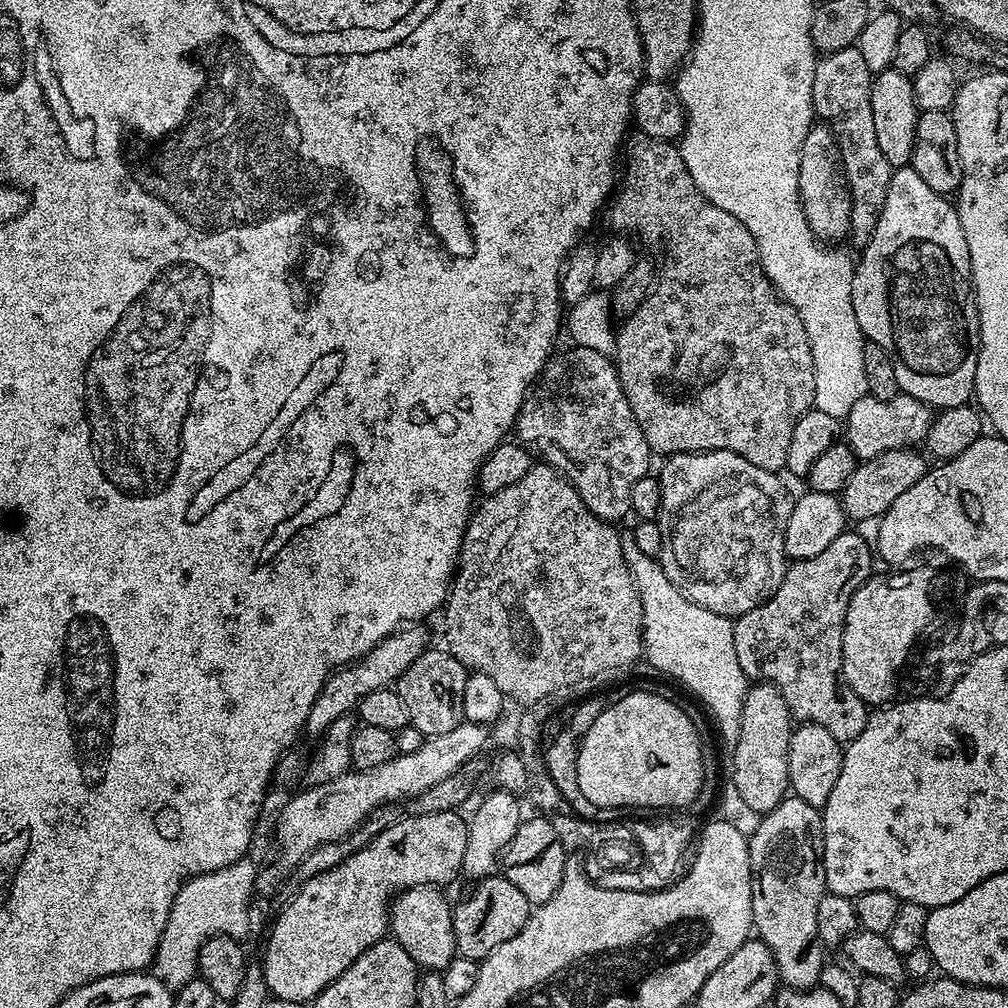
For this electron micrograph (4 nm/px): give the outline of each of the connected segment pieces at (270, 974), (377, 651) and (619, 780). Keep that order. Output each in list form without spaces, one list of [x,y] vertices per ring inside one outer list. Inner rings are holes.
[[[459,811],[431,812],[430,814],[405,815],[405,820],[393,819],[366,846],[346,858],[334,870],[318,874],[302,885],[299,892],[283,905],[280,917],[272,924],[268,945],[264,948],[262,967],[266,986],[275,999],[298,1002],[302,1006],[315,1000],[316,995],[330,982],[334,982],[370,946],[385,939],[390,928],[390,905],[394,897],[405,888],[417,888],[423,884],[445,886],[455,876],[461,875],[462,854],[466,854],[468,825]]]
[[[405,626],[399,632],[393,632],[382,642],[378,642],[378,646],[374,646],[359,660],[337,668],[322,686],[318,698],[314,698],[314,706],[304,723],[304,732],[313,738],[323,736],[330,722],[334,722],[334,718],[351,713],[359,701],[366,698],[371,691],[395,685],[396,679],[406,671],[410,662],[429,651],[428,632],[420,627],[424,626]]]
[[[628,692],[621,700],[612,700],[607,705],[607,708],[602,710],[602,714],[599,714],[598,718],[595,719],[590,730],[587,730],[584,735],[579,737],[578,743],[577,768],[579,789],[582,790],[582,793],[585,794],[590,802],[594,802],[594,806],[600,808],[646,806],[654,807],[657,810],[663,810],[663,808],[684,808],[687,804],[689,806],[695,805],[697,797],[705,791],[702,734],[696,729],[692,717],[687,711],[684,713],[674,701],[667,700],[666,697],[659,696],[656,692]]]

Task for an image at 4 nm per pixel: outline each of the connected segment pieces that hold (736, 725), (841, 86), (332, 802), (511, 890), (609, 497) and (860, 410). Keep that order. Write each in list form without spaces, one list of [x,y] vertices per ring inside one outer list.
[[[631,530],[620,532],[622,554],[630,570],[630,578],[640,592],[644,615],[643,659],[649,660],[660,672],[672,680],[685,684],[706,707],[712,711],[711,723],[716,723],[720,736],[735,742],[740,733],[740,715],[744,695],[750,687],[742,666],[738,666],[738,654],[734,654],[733,621],[727,616],[714,614],[685,596],[666,578],[664,567],[657,557],[636,552],[632,548],[634,534]]]
[[[855,45],[842,50],[829,52],[823,55],[816,63],[814,74],[814,90],[812,91],[813,113],[835,133],[838,141],[838,150],[842,150],[842,162],[846,170],[848,188],[852,192],[852,230],[850,240],[857,246],[868,243],[874,234],[874,226],[878,226],[878,218],[882,214],[882,206],[886,206],[886,190],[890,186],[893,166],[886,162],[882,149],[878,147],[878,138],[875,133],[873,110],[870,105],[872,93],[872,73]]]
[[[465,722],[454,726],[454,730],[450,730],[450,734],[438,734],[425,739],[424,745],[418,750],[414,750],[414,754],[406,754],[405,756],[398,754],[390,762],[386,762],[369,772],[349,770],[345,776],[334,782],[305,787],[303,789],[305,792],[298,793],[280,812],[280,821],[276,824],[276,853],[273,854],[272,861],[265,868],[263,865],[257,871],[255,891],[259,895],[261,892],[264,896],[270,895],[273,891],[273,895],[283,885],[289,873],[302,862],[302,858],[306,858],[306,854],[310,854],[310,850],[314,850],[319,844],[334,842],[343,836],[349,836],[377,810],[383,809],[385,806],[392,806],[388,804],[394,803],[395,800],[402,799],[401,801],[403,801],[405,798],[420,796],[426,790],[438,786],[438,782],[442,782],[442,778],[457,775],[461,771],[460,767],[467,760],[472,760],[479,754],[480,747],[488,740],[488,732],[489,729],[485,725]]]
[[[503,874],[475,881],[471,887],[472,893],[460,905],[457,903],[453,907],[452,921],[457,953],[479,962],[498,950],[502,942],[510,942],[510,938],[514,938],[514,934],[518,934],[518,930],[526,926],[534,906],[528,901],[526,894],[522,894],[522,890],[518,890],[518,886],[514,886],[514,882],[510,882]]]
[[[572,346],[571,349],[560,355],[559,352],[553,353],[544,365],[543,371],[537,377],[536,383],[529,389],[528,395],[524,397],[524,402],[520,407],[519,414],[516,416],[514,425],[514,434],[516,432],[517,441],[532,452],[535,457],[541,461],[551,465],[569,484],[575,486],[579,497],[585,502],[587,508],[595,514],[600,520],[608,523],[617,523],[616,520],[622,519],[631,513],[630,493],[634,488],[634,484],[638,482],[638,478],[646,476],[650,471],[650,458],[652,451],[646,442],[645,435],[642,434],[641,427],[638,426],[637,419],[634,418],[629,400],[625,396],[625,392],[621,388],[620,376],[616,372],[615,363],[607,356],[596,350],[590,350],[586,347]]]
[[[897,394],[889,400],[879,400],[866,395],[854,402],[854,410],[846,417],[846,443],[854,450],[857,461],[869,460],[886,450],[910,448],[919,445],[919,440],[927,441],[933,419],[933,409],[913,396]]]

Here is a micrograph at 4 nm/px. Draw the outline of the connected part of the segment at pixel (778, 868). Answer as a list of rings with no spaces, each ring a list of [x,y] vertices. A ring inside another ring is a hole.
[[[791,794],[785,796],[781,804],[774,806],[774,810],[761,815],[758,830],[754,830],[754,834],[748,837],[748,849],[750,850],[750,870],[752,871],[752,926],[755,935],[770,950],[776,963],[779,983],[783,987],[793,988],[796,992],[805,992],[815,988],[819,985],[820,975],[826,963],[825,957],[820,957],[822,948],[818,943],[818,902],[826,894],[824,887],[824,818],[821,809],[810,806],[810,802],[802,802],[802,798],[797,796]]]

